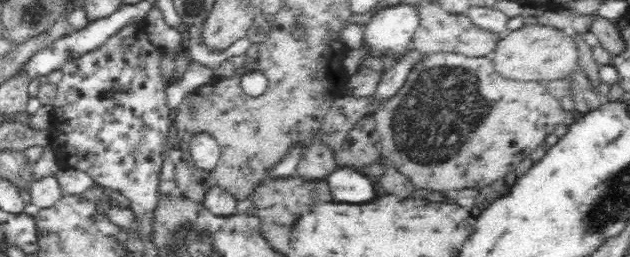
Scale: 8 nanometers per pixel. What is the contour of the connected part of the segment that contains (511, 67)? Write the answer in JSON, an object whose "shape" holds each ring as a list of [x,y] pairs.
{"shape":[[[531,24],[517,28],[513,32],[508,31],[501,35],[497,46],[490,55],[495,72],[499,72],[503,78],[511,78],[515,81],[533,82],[533,80],[561,80],[569,76],[573,66],[577,63],[577,50],[572,35],[563,30],[557,30],[551,26]]]}

